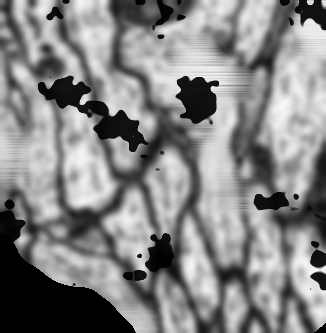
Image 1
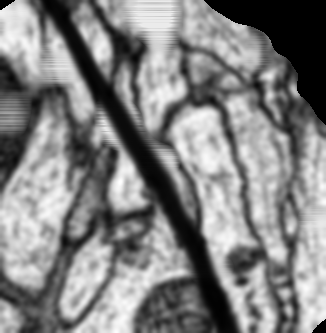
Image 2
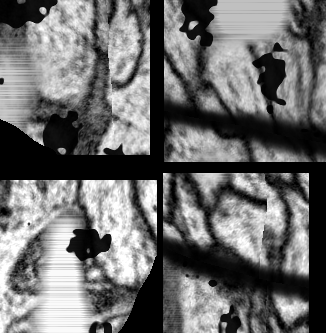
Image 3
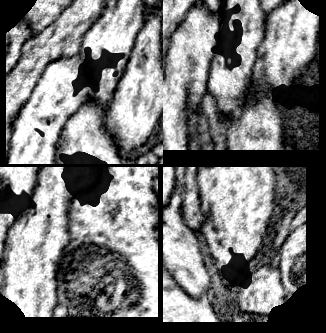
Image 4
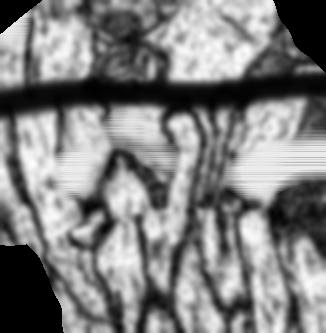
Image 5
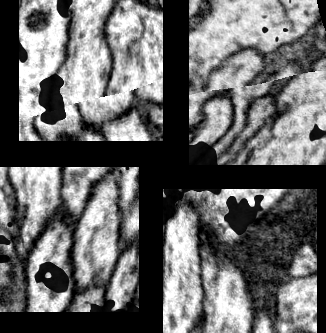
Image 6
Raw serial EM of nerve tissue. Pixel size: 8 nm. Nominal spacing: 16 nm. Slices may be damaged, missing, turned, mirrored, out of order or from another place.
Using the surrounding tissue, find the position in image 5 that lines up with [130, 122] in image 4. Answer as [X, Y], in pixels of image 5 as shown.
[126, 196]

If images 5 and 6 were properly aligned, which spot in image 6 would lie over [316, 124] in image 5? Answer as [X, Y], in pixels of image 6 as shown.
[300, 200]

